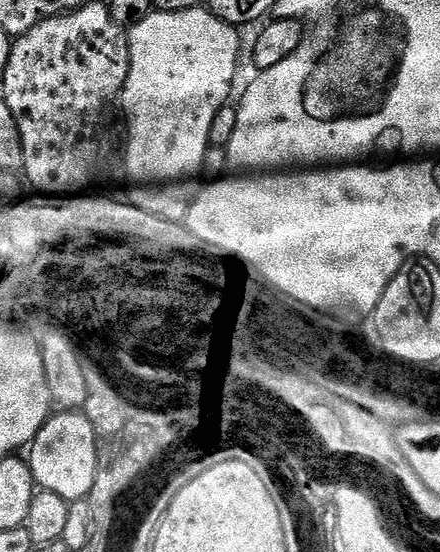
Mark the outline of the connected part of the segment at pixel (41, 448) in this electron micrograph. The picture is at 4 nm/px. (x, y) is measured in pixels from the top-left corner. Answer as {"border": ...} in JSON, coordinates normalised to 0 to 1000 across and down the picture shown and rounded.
{"border":[[[139,743],[114,752],[89,779],[64,813],[61,839],[75,855],[86,886],[134,895],[152,908],[191,906],[211,884],[223,859],[220,795],[223,786],[209,764],[184,743]]]}

